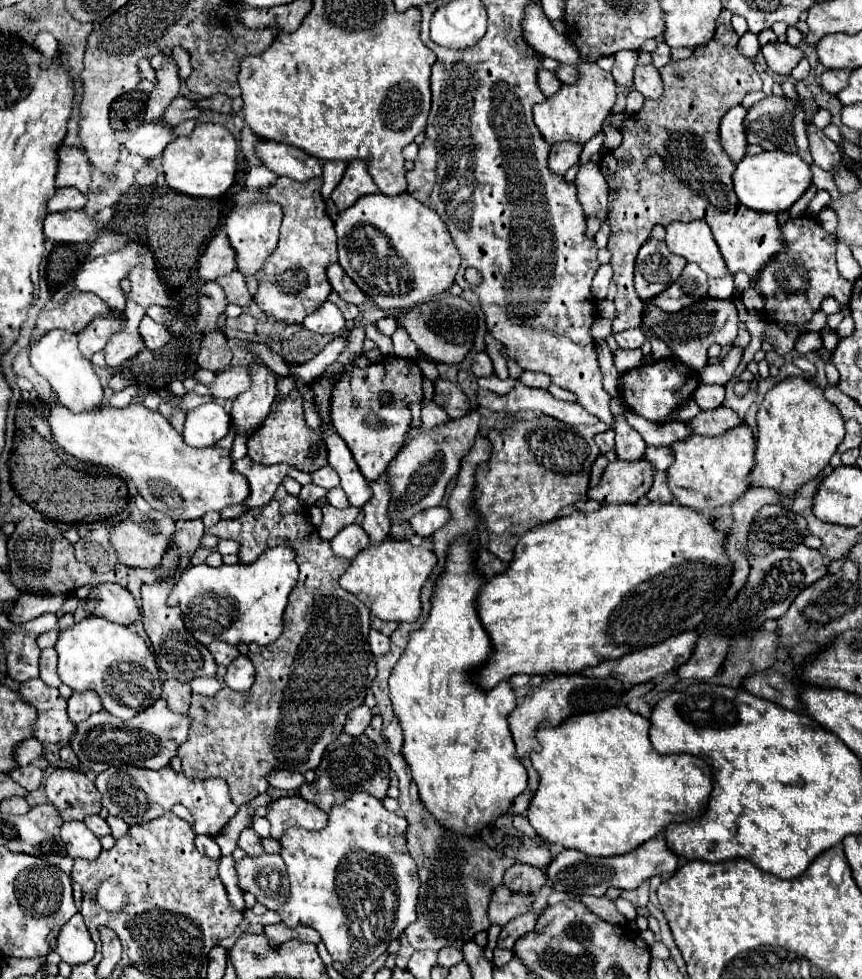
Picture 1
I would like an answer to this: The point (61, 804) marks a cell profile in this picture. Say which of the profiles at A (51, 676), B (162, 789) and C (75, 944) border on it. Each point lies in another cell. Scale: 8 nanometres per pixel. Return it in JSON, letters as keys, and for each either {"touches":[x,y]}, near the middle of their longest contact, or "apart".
{"A":"apart","B":{"touches":[97,790]},"C":"apart"}

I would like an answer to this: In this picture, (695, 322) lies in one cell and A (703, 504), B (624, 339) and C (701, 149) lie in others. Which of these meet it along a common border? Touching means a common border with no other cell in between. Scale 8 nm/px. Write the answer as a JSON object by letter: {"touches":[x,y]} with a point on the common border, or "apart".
{"A":"apart","B":{"touches":[643,330]},"C":{"touches":[641,313]}}

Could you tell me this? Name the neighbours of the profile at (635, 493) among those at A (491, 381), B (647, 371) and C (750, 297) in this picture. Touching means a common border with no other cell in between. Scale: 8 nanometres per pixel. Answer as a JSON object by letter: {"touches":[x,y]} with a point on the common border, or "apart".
{"A":"apart","B":"apart","C":"apart"}

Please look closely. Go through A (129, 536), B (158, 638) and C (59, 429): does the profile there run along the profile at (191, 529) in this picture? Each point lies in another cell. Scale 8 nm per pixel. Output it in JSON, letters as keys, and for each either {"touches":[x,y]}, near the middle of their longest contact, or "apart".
{"A":{"touches":[169,546]},"B":{"touches":[165,577]},"C":{"touches":[188,519]}}

